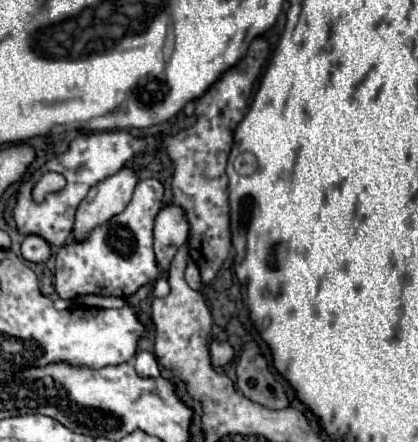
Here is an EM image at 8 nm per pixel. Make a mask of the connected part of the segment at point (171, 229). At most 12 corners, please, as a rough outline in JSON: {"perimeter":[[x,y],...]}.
{"perimeter":[[168,203],[154,219],[154,253],[162,273],[186,243],[182,207]]}

